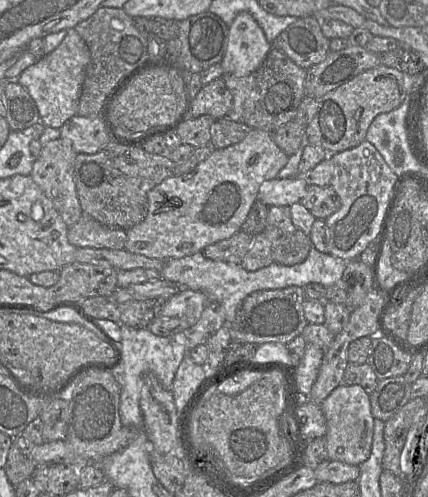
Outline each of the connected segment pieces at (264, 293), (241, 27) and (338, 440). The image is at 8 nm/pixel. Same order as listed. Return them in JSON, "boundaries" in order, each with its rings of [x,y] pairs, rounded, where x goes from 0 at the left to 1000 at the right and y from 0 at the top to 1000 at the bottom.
{"boundaries":[[[[680,575],[664,581],[607,584],[579,594],[556,616],[549,640],[535,656],[542,686],[610,694],[617,690],[671,692],[703,674],[720,652],[708,612],[710,579]]],[[[561,24],[533,54],[533,85],[516,121],[523,149],[582,151],[612,129],[633,99],[633,87],[593,34]]],[[[794,773],[757,803],[748,819],[764,851],[759,879],[766,924],[839,938],[867,913],[874,839],[862,795],[839,775]]]]}

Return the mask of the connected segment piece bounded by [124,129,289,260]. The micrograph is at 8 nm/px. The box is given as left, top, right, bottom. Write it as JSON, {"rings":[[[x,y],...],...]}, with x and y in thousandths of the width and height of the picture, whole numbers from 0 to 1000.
{"rings":[[[586,260],[565,284],[519,300],[500,300],[491,314],[474,326],[465,328],[446,346],[423,354],[397,354],[348,384],[343,431],[327,449],[294,463],[297,483],[290,501],[311,511],[334,513],[346,519],[397,523],[451,513],[470,507],[488,493],[537,479],[542,473],[563,463],[563,455],[570,449],[589,412],[600,404],[607,372],[619,364],[645,358],[654,342],[666,336],[673,322],[675,316],[643,290],[636,278],[636,266],[612,260]]]}

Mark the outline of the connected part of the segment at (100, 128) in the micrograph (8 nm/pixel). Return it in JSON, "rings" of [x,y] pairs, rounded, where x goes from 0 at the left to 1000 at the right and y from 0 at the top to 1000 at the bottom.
{"rings":[[[231,233],[166,235],[140,256],[140,278],[164,282],[182,310],[222,310],[255,290],[250,266]]]}

